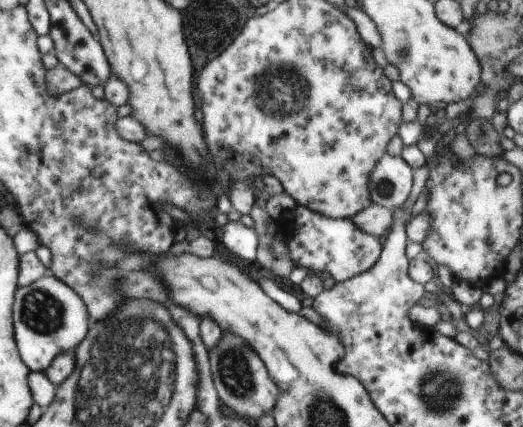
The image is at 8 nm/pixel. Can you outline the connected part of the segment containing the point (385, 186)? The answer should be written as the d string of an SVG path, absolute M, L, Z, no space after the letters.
M383 155L374 164L367 179L372 204L393 211L411 191L411 169L400 156Z

